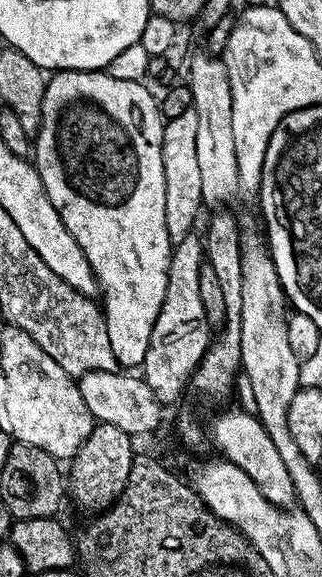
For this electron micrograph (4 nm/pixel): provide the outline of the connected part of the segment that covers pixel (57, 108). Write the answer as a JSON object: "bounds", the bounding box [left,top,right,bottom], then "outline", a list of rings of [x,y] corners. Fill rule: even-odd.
{"bounds":[34,70,174,368],"outline":[[[62,70],[53,73],[47,79],[44,88],[42,120],[34,135],[34,165],[42,180],[42,188],[46,188],[50,204],[54,204],[70,236],[78,240],[78,248],[82,248],[90,264],[92,275],[96,278],[99,297],[104,297],[104,302],[102,301],[104,322],[108,325],[112,355],[116,357],[116,366],[120,368],[140,368],[144,365],[144,357],[150,348],[150,332],[154,328],[154,320],[158,320],[158,312],[162,312],[162,300],[166,300],[166,280],[170,272],[174,245],[170,240],[170,232],[166,230],[166,172],[162,168],[162,136],[165,119],[161,115],[157,95],[152,95],[144,85],[143,81],[114,80],[114,76],[99,70]]]}

